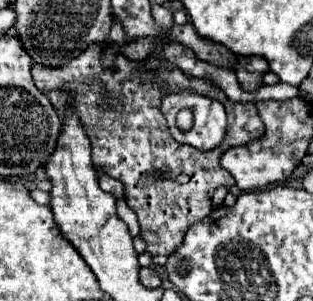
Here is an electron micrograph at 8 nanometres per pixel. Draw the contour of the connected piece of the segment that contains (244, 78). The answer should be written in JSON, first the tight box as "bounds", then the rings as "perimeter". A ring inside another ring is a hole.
{"bounds":[236,56,268,92],"perimeter":[[[252,56],[252,58],[238,58],[238,66],[236,66],[236,76],[238,82],[242,86],[242,90],[246,92],[254,92],[262,86],[262,76],[268,72],[268,62],[264,58]]]}

